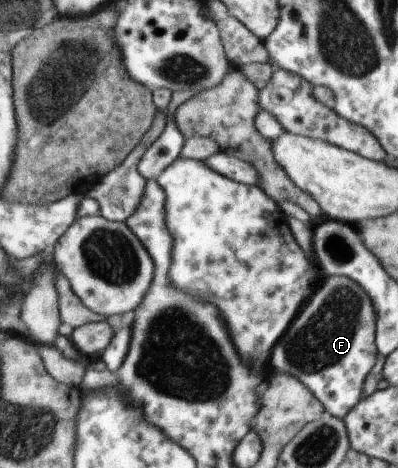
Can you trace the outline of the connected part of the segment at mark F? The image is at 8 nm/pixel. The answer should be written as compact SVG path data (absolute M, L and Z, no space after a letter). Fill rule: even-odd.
M325 276L315 296L309 296L305 308L292 322L293 328L281 336L281 344L269 356L271 366L277 372L295 376L312 390L324 412L343 419L364 398L364 383L379 356L375 344L375 307L353 280Z

